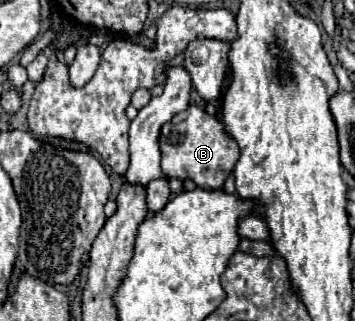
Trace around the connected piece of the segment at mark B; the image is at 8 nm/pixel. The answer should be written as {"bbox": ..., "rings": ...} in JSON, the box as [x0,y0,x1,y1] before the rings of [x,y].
{"bbox":[160,104,240,188],"rings":[[[196,104],[174,116],[168,124],[164,124],[160,134],[160,150],[162,150],[162,172],[166,178],[178,180],[190,178],[200,188],[222,188],[224,180],[234,170],[240,158],[238,144],[226,134],[222,120],[206,114]]]}

